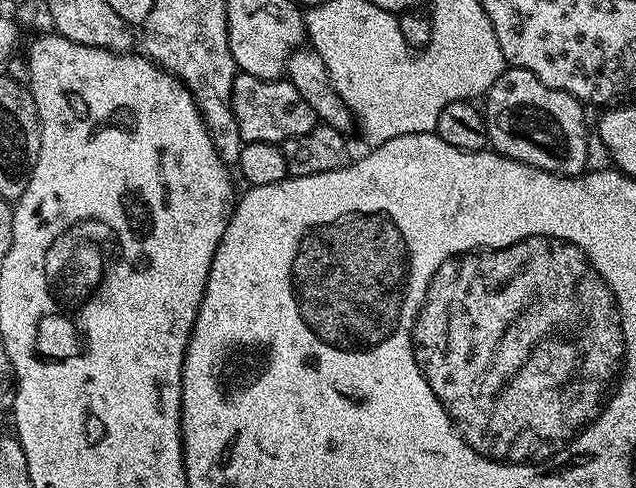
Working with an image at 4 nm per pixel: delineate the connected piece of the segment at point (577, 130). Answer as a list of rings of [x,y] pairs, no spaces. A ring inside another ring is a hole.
[[[506,67],[505,72],[499,74],[499,78],[495,78],[489,91],[485,93],[483,111],[492,151],[535,166],[539,170],[547,170],[556,176],[579,176],[586,171],[588,164],[585,163],[589,160],[589,136],[585,133],[586,105],[563,90],[555,90],[539,82],[539,78],[531,74],[531,70]]]

